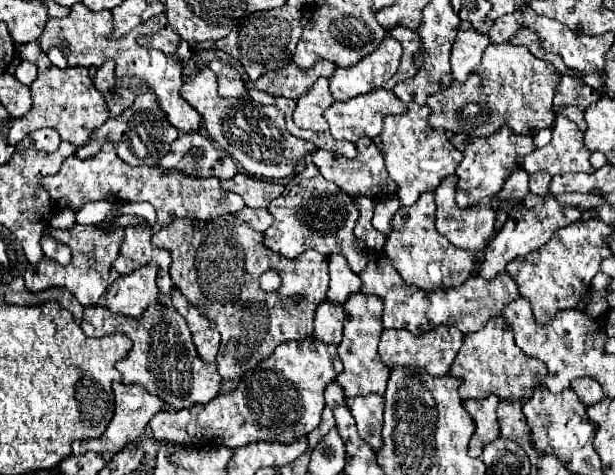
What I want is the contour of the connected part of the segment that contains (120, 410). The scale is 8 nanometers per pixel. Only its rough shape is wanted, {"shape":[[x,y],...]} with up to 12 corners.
{"shape":[[114,384],[116,412],[96,440],[76,440],[72,454],[118,452],[144,436],[164,400]]}

